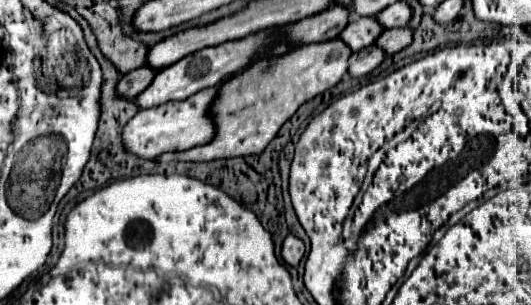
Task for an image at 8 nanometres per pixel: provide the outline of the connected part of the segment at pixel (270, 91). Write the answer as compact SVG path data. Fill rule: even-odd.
M332 39L324 43L304 45L284 55L274 55L272 59L256 61L242 75L232 77L230 81L220 85L220 91L216 91L216 99L210 107L210 117L216 125L214 139L206 145L198 145L186 151L168 151L164 155L158 155L156 161L212 161L222 157L262 153L302 103L334 87L346 75L350 55L352 51L348 51L348 47L340 43L340 39Z

